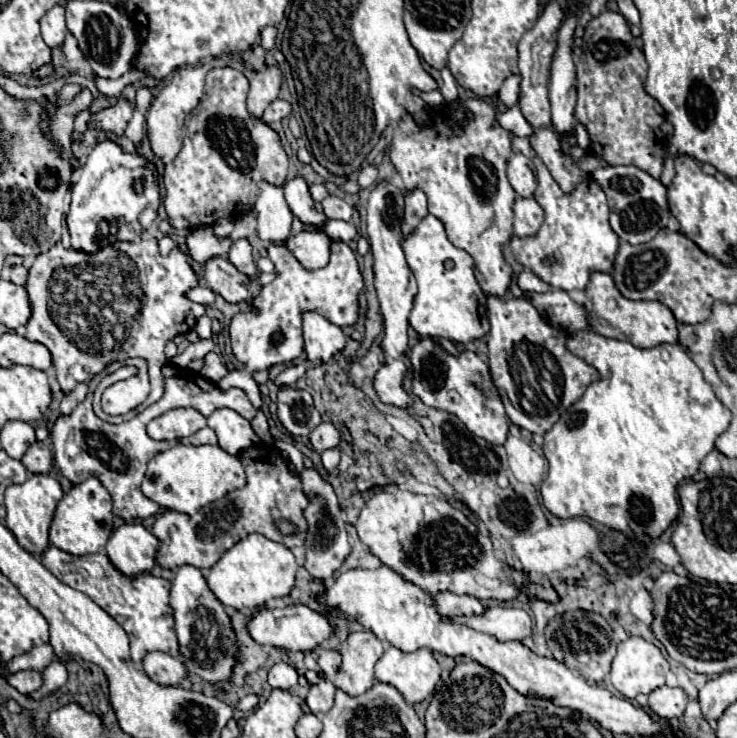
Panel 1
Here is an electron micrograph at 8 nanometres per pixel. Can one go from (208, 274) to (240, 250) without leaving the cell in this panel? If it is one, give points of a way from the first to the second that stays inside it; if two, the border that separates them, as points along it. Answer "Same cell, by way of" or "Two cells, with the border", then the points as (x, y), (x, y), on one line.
Two cells, with the border (228, 259), (233, 265), (235, 265), (235, 267), (237, 267), (237, 269), (241, 273), (244, 273), (245, 275), (247, 275), (247, 277), (250, 278)

